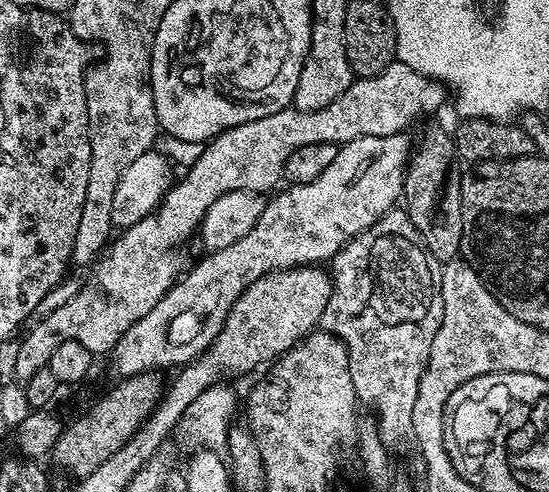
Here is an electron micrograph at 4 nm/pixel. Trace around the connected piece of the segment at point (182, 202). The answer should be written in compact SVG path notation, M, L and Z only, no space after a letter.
M394 60L383 72L370 78L354 80L351 88L347 88L347 92L343 92L343 96L339 96L339 100L331 100L331 104L327 104L327 108L319 108L311 112L292 108L280 110L271 116L263 116L254 122L239 124L235 128L218 134L202 149L206 150L194 160L193 167L185 174L185 179L182 182L181 179L174 181L173 187L166 192L165 198L153 213L148 214L143 220L139 220L139 224L124 227L108 243L107 249L100 255L96 265L92 267L92 270L94 269L93 275L82 281L78 294L67 301L65 307L51 312L50 315L38 317L24 331L24 333L26 332L25 339L21 338L18 341L18 364L21 365L21 378L26 378L29 381L35 372L48 366L49 355L55 352L59 340L73 339L93 356L103 353L104 350L105 353L112 351L113 345L121 339L123 332L127 332L127 328L131 328L131 324L135 324L135 320L147 316L147 312L151 312L151 308L155 308L155 304L159 304L159 300L163 300L165 293L177 281L182 273L181 254L177 249L180 248L181 242L187 241L191 236L194 237L195 232L201 227L204 214L211 204L224 193L250 188L256 188L261 192L272 191L278 185L276 182L282 181L287 156L291 156L291 152L295 152L307 144L331 144L332 142L344 144L353 138L391 136L408 131L408 126L416 118L421 118L424 114L435 113L444 104L445 94L447 98L447 90L442 83L415 72L415 68L407 68L407 64Z

